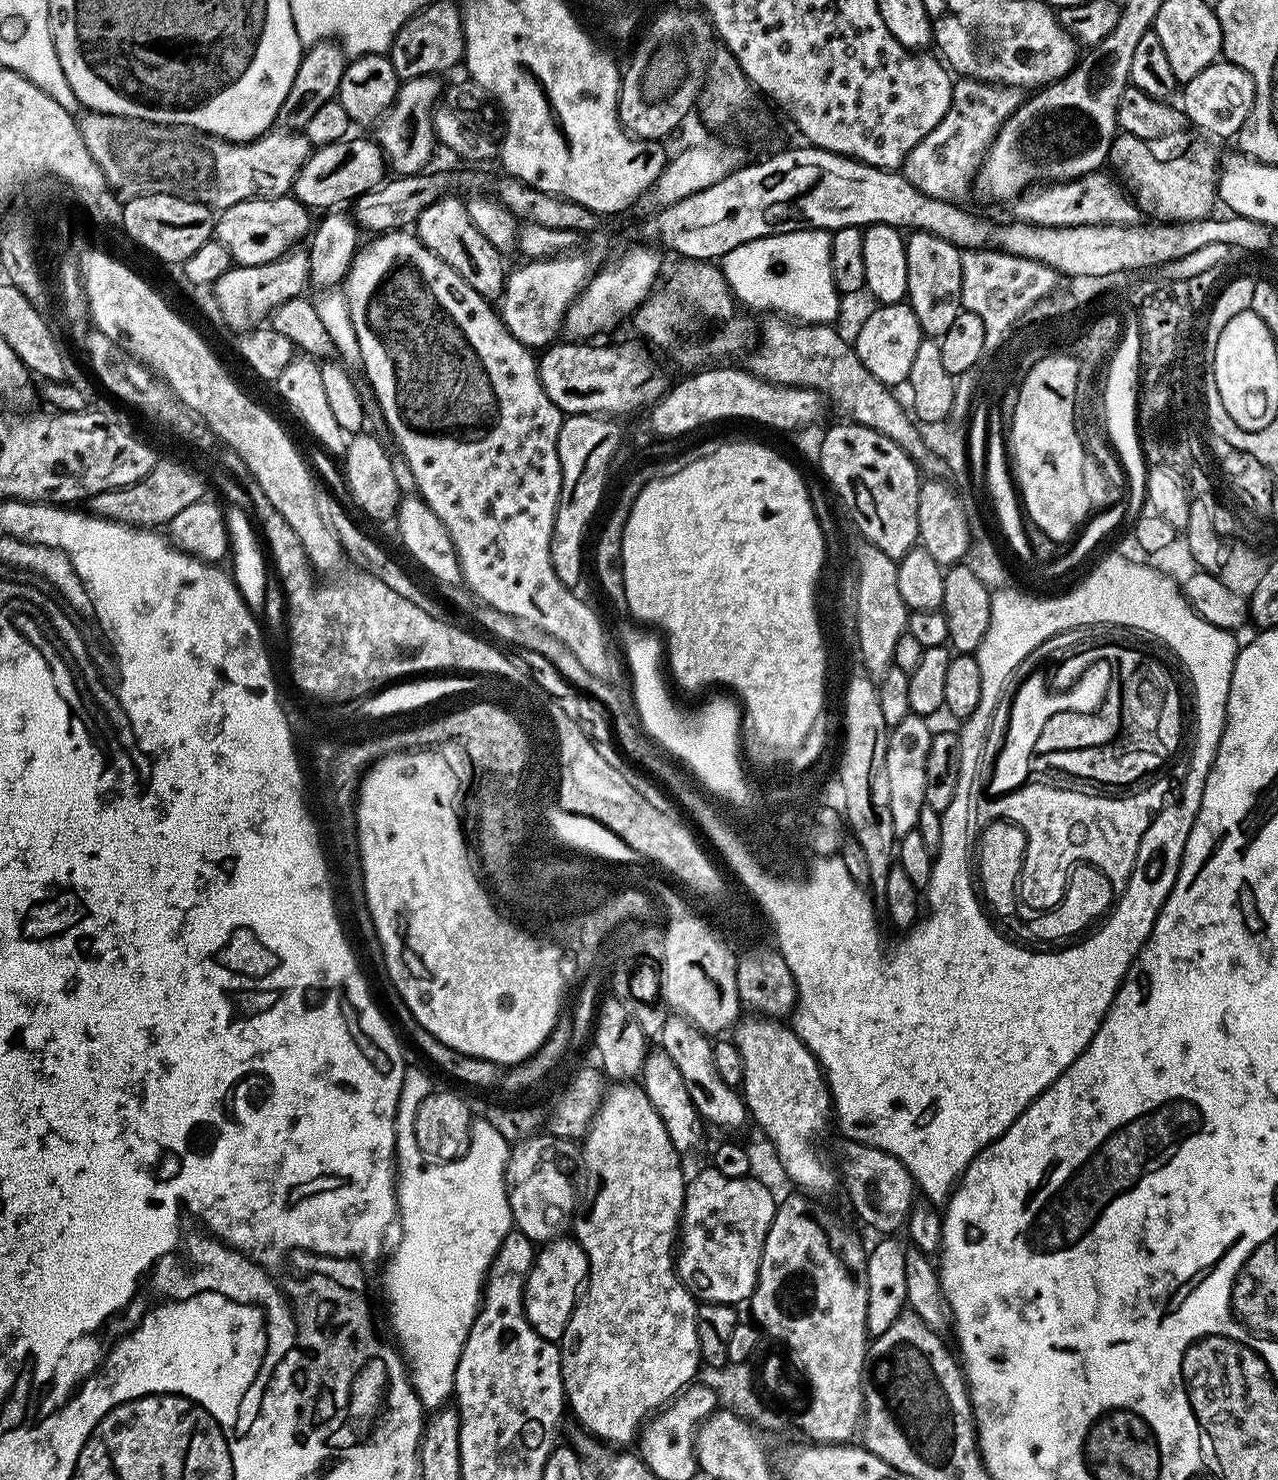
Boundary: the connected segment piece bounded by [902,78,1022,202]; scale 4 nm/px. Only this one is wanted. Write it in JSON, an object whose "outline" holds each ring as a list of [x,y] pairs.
{"outline":[[[960,78],[953,83],[950,110],[946,118],[910,150],[902,165],[902,175],[922,194],[930,198],[960,202],[973,187],[974,177],[984,162],[984,155],[992,145],[1001,126],[1020,109],[1022,92],[1019,88],[1005,88],[1003,84],[987,84],[981,80]]]}

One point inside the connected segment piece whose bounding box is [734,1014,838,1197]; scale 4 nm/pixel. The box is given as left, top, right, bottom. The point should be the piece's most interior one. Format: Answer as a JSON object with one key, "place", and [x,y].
{"place":[784,1087]}

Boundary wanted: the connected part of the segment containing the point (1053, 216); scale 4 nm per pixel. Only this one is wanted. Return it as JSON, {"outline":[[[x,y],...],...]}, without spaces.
{"outline":[[[1104,170],[1079,176],[1077,180],[1033,187],[1016,197],[1014,207],[1017,221],[1041,224],[1043,228],[1069,228],[1075,224],[1138,224],[1142,220],[1135,200]]]}

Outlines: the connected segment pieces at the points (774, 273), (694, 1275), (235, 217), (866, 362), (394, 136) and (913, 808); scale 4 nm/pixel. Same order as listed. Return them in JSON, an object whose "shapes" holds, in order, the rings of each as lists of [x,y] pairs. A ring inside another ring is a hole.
{"shapes":[[[[818,228],[763,236],[730,250],[722,257],[722,271],[741,305],[769,308],[769,313],[783,314],[796,322],[831,325],[842,301],[830,274],[831,241],[831,235]]],[[[705,1166],[693,1180],[691,1177],[687,1181],[684,1210],[680,1213],[678,1251],[675,1253],[676,1273],[697,1301],[740,1306],[756,1288],[766,1234],[772,1225],[778,1200],[772,1197],[771,1190],[762,1181],[752,1179],[748,1176],[726,1178],[726,1174],[718,1174],[716,1168]]],[[[292,194],[273,200],[247,200],[223,209],[216,216],[214,236],[226,246],[226,250],[230,250],[237,265],[245,268],[262,266],[274,262],[279,256],[288,255],[304,235],[304,239],[309,235],[314,220],[308,216],[311,216],[309,209]]],[[[880,304],[861,322],[856,340],[854,339],[854,347],[862,366],[866,366],[866,370],[870,370],[870,374],[874,374],[878,382],[897,386],[896,384],[903,385],[907,381],[921,339],[918,318],[909,304]]],[[[422,75],[420,78],[403,81],[396,91],[394,102],[375,125],[374,138],[385,151],[389,169],[393,169],[395,175],[419,175],[430,166],[428,164],[434,154],[434,148],[438,146],[432,113],[444,91],[444,84],[440,80],[439,75]]],[[[909,714],[888,733],[886,746],[886,786],[890,786],[890,811],[893,834],[896,838],[916,831],[918,814],[922,814],[926,798],[926,754],[930,754],[930,742],[934,735],[929,717]]]]}

